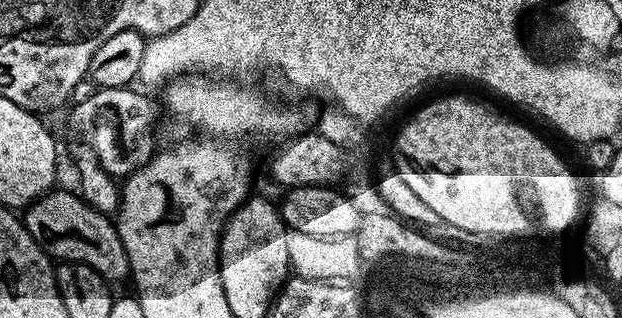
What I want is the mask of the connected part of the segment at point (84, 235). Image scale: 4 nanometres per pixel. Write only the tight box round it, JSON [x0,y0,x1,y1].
[22,188,130,283]

